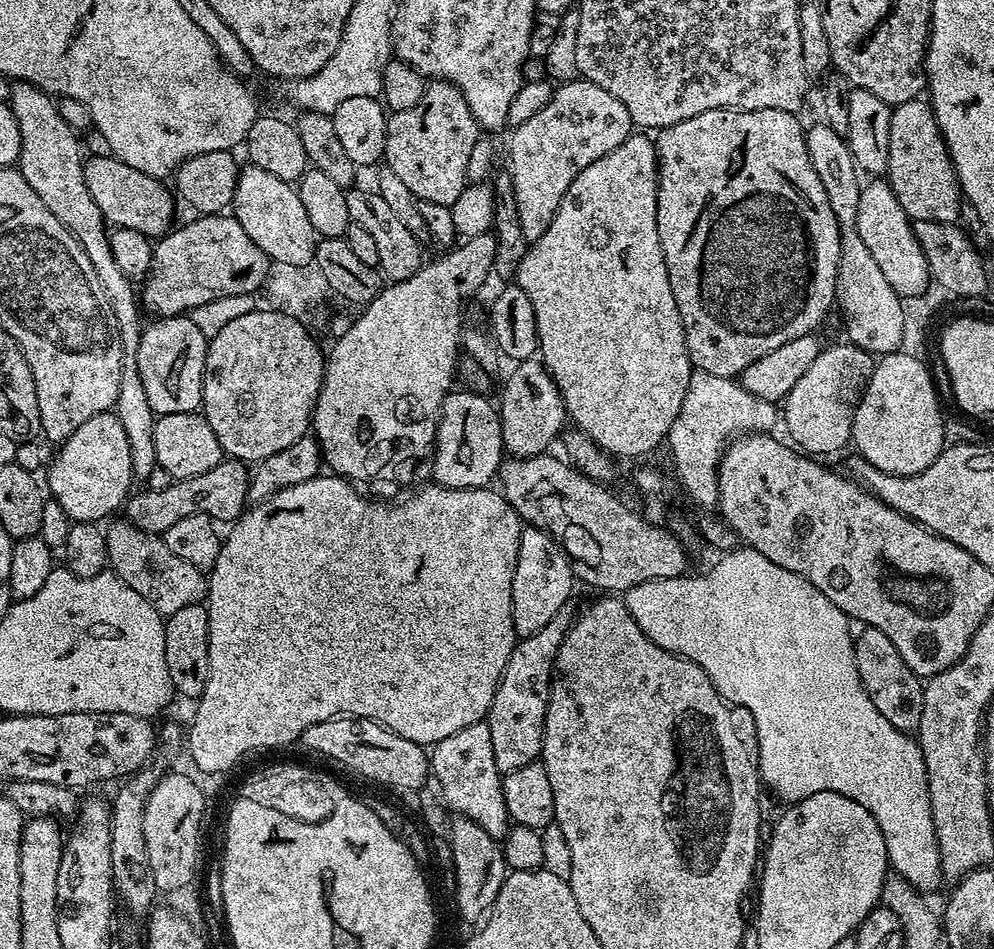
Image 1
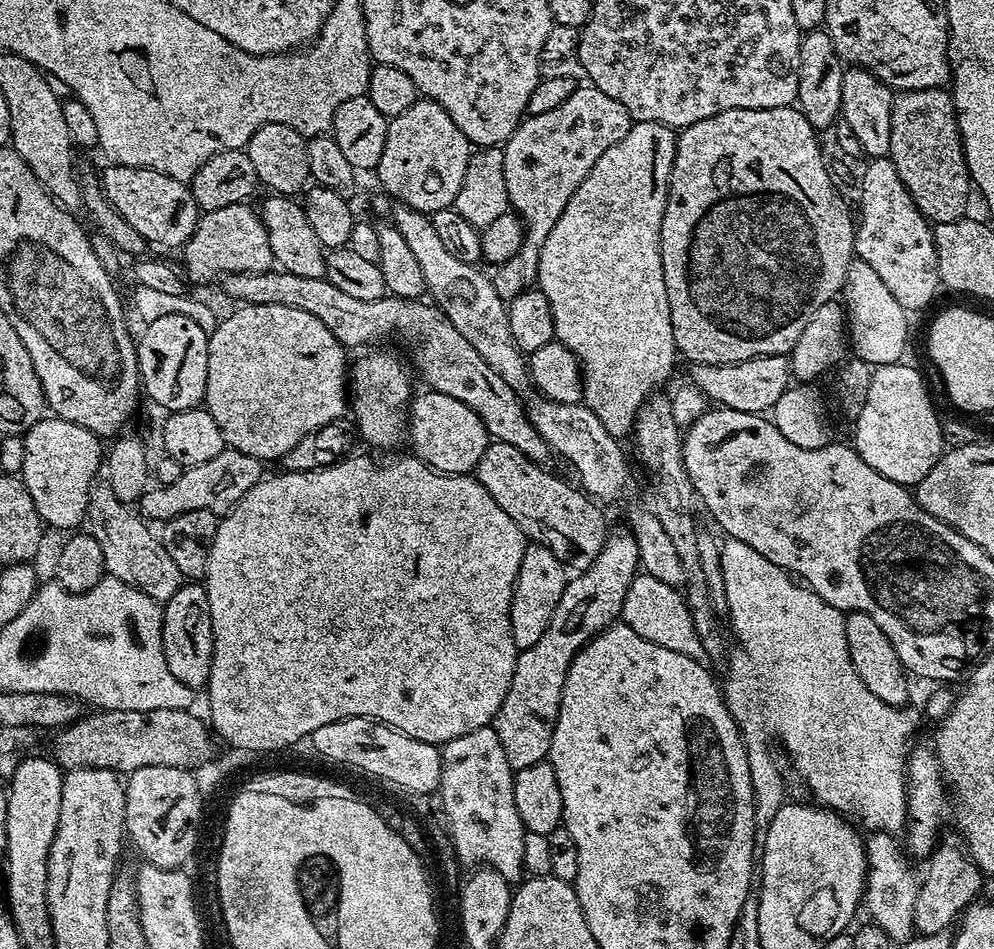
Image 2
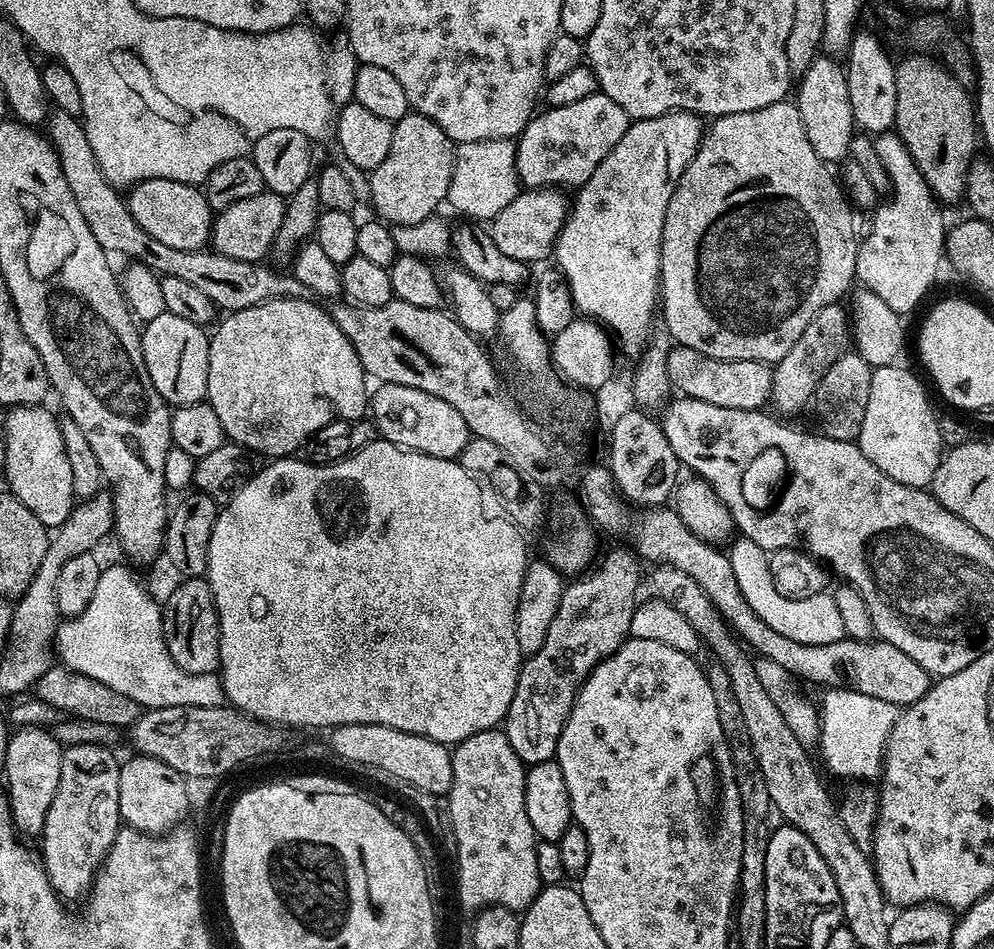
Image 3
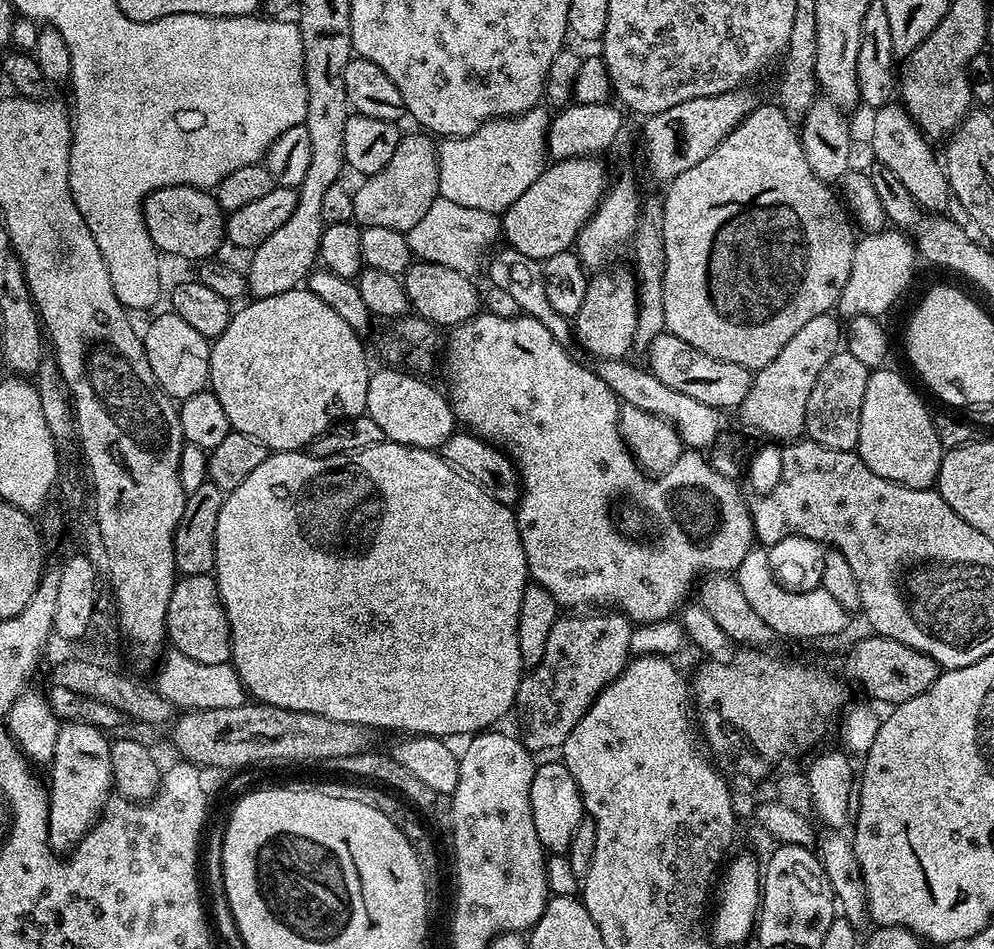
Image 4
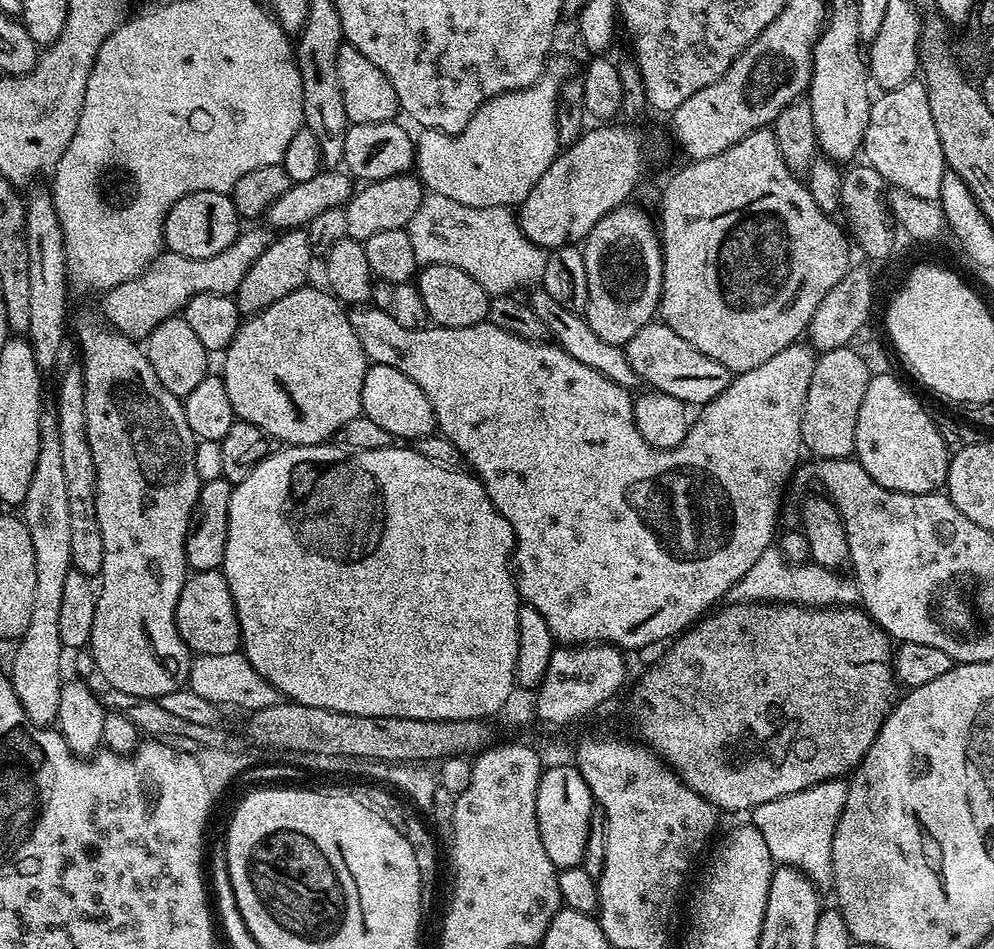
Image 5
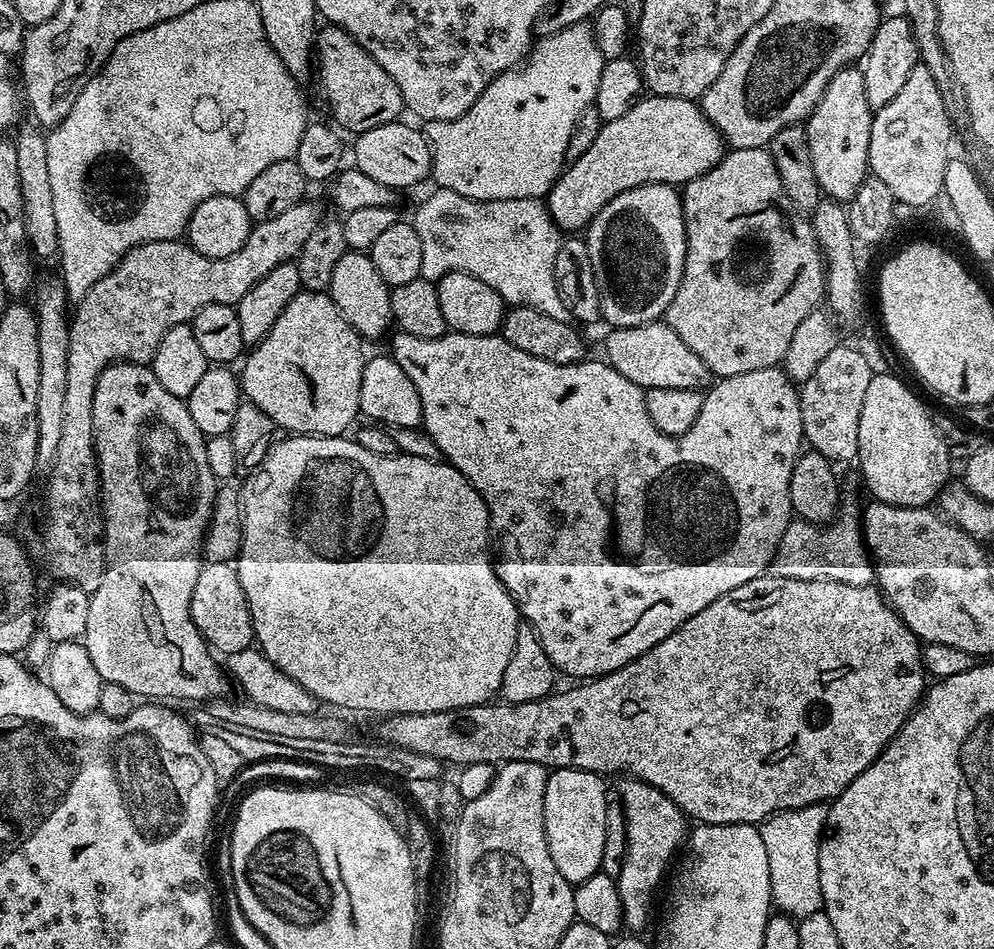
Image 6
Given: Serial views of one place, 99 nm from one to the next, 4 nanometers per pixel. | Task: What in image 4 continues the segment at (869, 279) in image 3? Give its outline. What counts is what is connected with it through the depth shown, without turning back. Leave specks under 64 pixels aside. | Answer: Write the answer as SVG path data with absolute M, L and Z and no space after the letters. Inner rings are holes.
M889 102L882 108L877 108L871 113L872 116L872 152L879 163L885 164L890 170L894 170L894 178L910 190L910 194L915 198L919 207L932 214L940 214L945 211L948 200L950 204L950 193L948 190L948 180L944 176L943 167L938 163L938 156L932 153L933 145L927 136L920 131L920 127L910 118L910 114L896 102ZM883 230L864 234L856 241L854 262L850 262L850 278L840 295L841 317L873 316L883 318L908 288L918 265L916 245L899 230Z

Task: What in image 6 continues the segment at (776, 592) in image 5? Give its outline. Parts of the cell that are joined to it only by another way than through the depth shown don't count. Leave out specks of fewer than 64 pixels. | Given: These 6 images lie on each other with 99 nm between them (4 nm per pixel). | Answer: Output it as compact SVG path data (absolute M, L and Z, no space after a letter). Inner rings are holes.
M841 511L831 522L821 526L811 524L809 520L793 518L782 534L782 542L776 551L774 561L775 575L799 580L833 580L846 582L846 586L866 586L874 580L874 561L864 543L861 521L852 512Z

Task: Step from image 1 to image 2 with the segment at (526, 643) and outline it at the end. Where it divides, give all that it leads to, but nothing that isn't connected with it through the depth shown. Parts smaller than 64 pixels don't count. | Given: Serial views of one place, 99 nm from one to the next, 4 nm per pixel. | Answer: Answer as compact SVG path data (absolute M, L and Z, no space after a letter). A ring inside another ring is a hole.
M613 527L598 558L594 558L590 567L573 575L566 590L562 590L562 598L558 598L558 606L554 606L554 618L550 618L546 634L517 655L510 690L506 690L506 698L494 721L498 742L502 742L506 762L510 762L513 770L547 761L566 674L577 654L599 632L621 619L626 590L630 590L630 582L638 575L640 567L638 542L632 537L631 528Z

